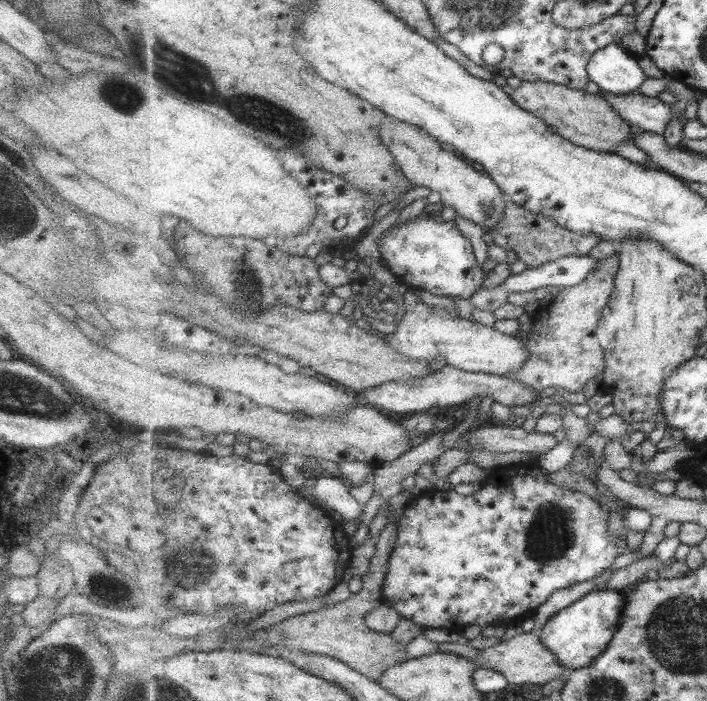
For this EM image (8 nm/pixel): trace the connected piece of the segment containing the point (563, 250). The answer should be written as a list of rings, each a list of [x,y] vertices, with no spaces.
[[[510,200],[507,201],[505,218],[501,220],[501,226],[497,226],[497,230],[492,230],[491,235],[496,245],[505,251],[512,250],[528,269],[537,269],[566,257],[588,256],[603,241],[597,234],[571,232],[543,214],[527,213],[523,207]]]

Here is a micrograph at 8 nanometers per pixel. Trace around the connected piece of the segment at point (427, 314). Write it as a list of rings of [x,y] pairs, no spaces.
[[[407,292],[404,301],[405,316],[400,318],[396,332],[389,333],[385,341],[409,358],[431,362],[437,356],[442,356],[446,365],[455,366],[459,370],[503,377],[523,367],[530,355],[523,340],[515,336],[501,334],[493,327],[460,318],[443,309],[432,309],[414,293]]]

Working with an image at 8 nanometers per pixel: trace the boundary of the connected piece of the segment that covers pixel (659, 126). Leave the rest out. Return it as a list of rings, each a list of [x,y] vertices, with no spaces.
[[[600,92],[611,102],[621,118],[632,123],[637,130],[664,134],[672,119],[672,105],[662,102],[657,97],[645,96],[639,92],[626,95]]]

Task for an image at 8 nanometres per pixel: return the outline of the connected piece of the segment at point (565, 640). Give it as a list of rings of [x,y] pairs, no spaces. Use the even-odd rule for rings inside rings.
[[[595,589],[569,608],[561,610],[537,632],[544,645],[557,655],[557,660],[567,671],[585,669],[609,648],[610,642],[624,621],[627,603],[627,591]]]

